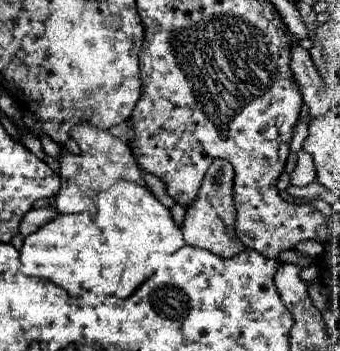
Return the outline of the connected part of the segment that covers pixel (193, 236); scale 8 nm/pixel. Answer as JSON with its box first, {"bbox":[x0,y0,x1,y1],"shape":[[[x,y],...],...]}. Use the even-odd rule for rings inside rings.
{"bbox":[183,160,245,258],"shape":[[[213,160],[209,166],[203,186],[199,190],[197,200],[191,204],[191,208],[185,214],[185,226],[183,226],[183,238],[185,244],[209,250],[215,256],[221,258],[233,258],[241,252],[245,252],[245,244],[235,234],[235,208],[233,208],[233,166],[227,160]]]}

